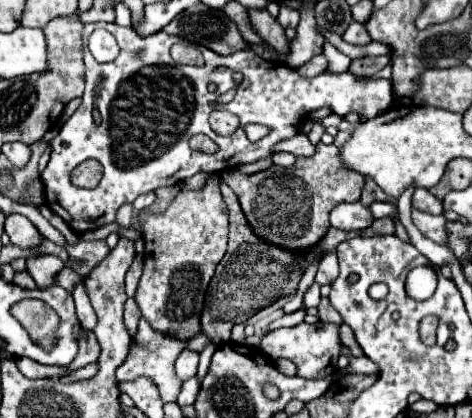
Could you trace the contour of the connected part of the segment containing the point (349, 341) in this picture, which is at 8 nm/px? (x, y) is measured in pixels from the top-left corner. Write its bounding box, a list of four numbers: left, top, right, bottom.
[341,325,363,357]

